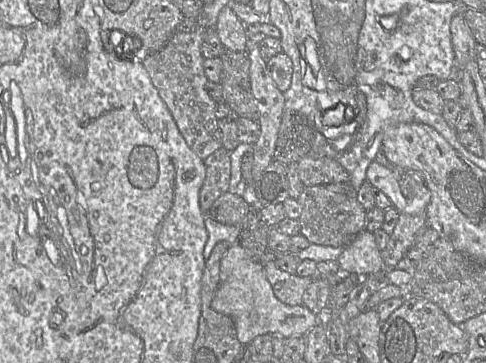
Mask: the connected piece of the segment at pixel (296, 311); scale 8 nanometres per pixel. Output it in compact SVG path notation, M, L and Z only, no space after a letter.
M239 243L229 246L221 258L219 275L220 282L211 307L233 320L237 338L243 345L263 334L280 334L284 338L305 336L320 321L320 316L303 304L290 306L282 303L273 293L264 265L253 262Z

